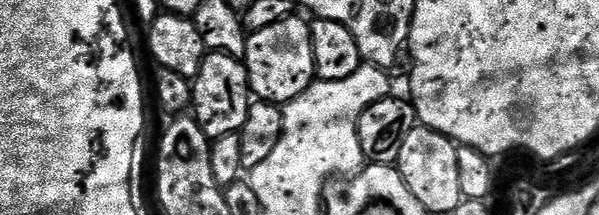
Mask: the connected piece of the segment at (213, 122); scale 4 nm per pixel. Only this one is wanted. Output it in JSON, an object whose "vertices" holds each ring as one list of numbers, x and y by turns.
{"vertices":[[209,52,202,63,202,71,192,81,191,112,209,139,239,133,246,123,246,111,250,104,248,69,239,56,221,52]]}

